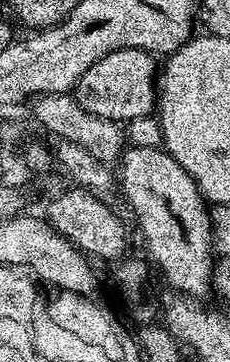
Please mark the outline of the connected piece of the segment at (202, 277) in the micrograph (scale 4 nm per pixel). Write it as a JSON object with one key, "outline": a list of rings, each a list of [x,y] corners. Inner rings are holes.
{"outline":[[[128,147],[118,161],[118,168],[117,184],[123,187],[123,196],[139,223],[150,263],[159,267],[160,274],[175,287],[176,293],[203,298],[212,291],[213,249],[209,205],[199,187],[163,148]]]}

